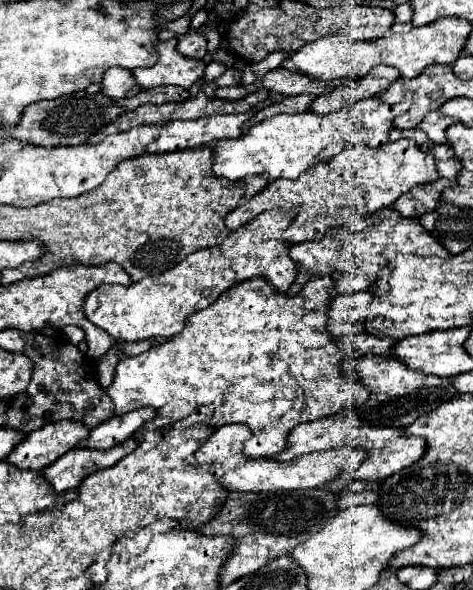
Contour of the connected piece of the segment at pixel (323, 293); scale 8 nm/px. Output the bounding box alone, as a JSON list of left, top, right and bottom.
[104,276,370,458]

